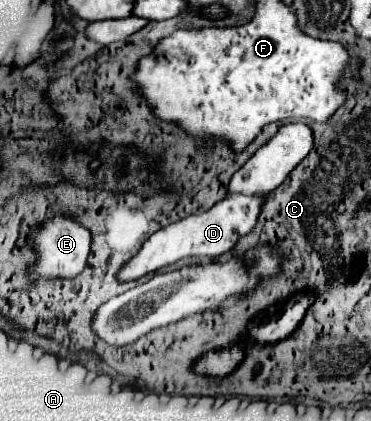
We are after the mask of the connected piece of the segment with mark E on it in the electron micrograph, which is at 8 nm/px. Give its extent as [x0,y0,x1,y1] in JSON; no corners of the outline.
[25,214,91,282]

